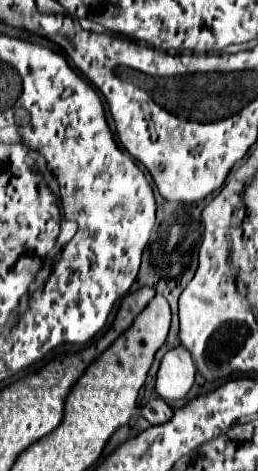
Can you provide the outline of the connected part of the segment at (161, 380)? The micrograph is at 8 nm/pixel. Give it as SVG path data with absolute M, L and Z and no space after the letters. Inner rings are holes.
M185 347L171 349L165 353L161 367L157 371L155 391L163 401L181 401L187 397L195 383L195 365Z

